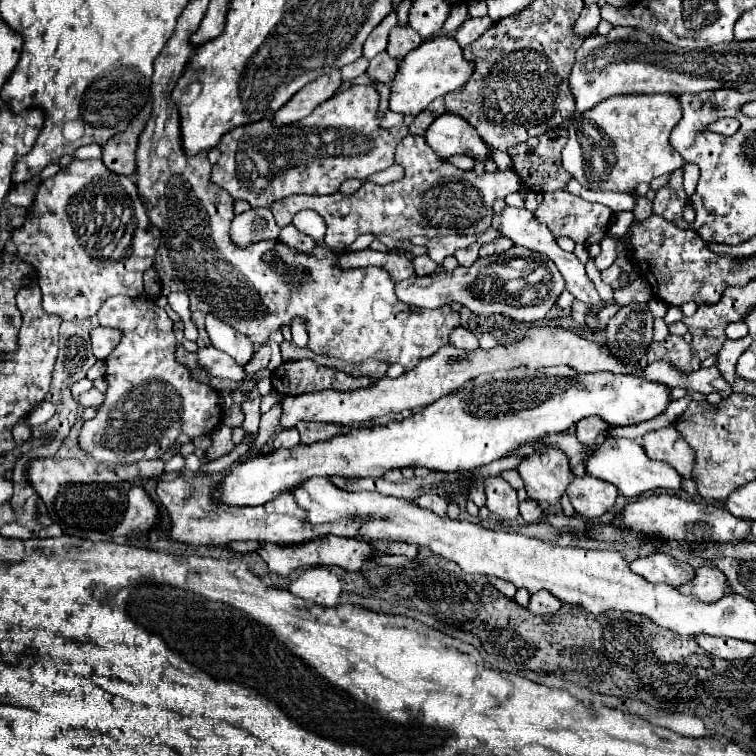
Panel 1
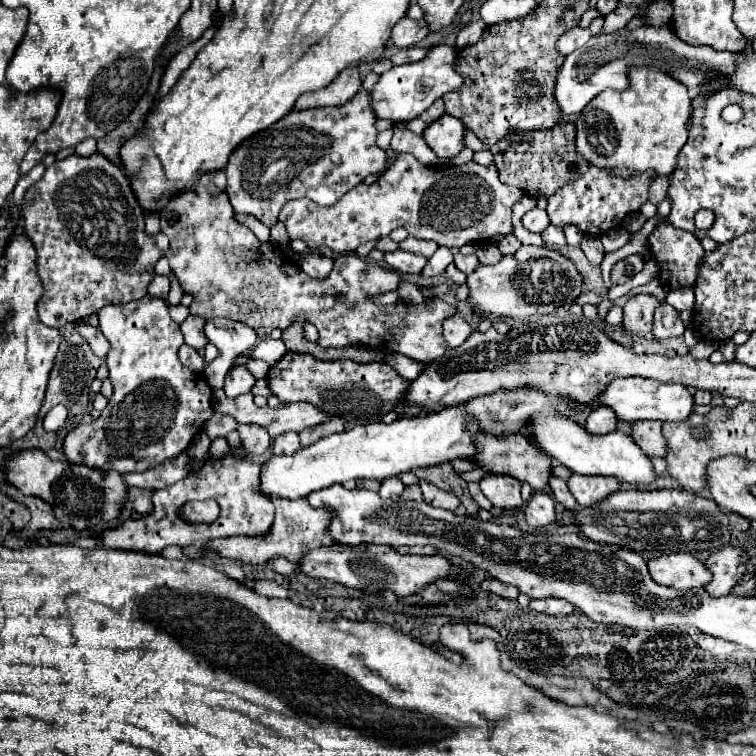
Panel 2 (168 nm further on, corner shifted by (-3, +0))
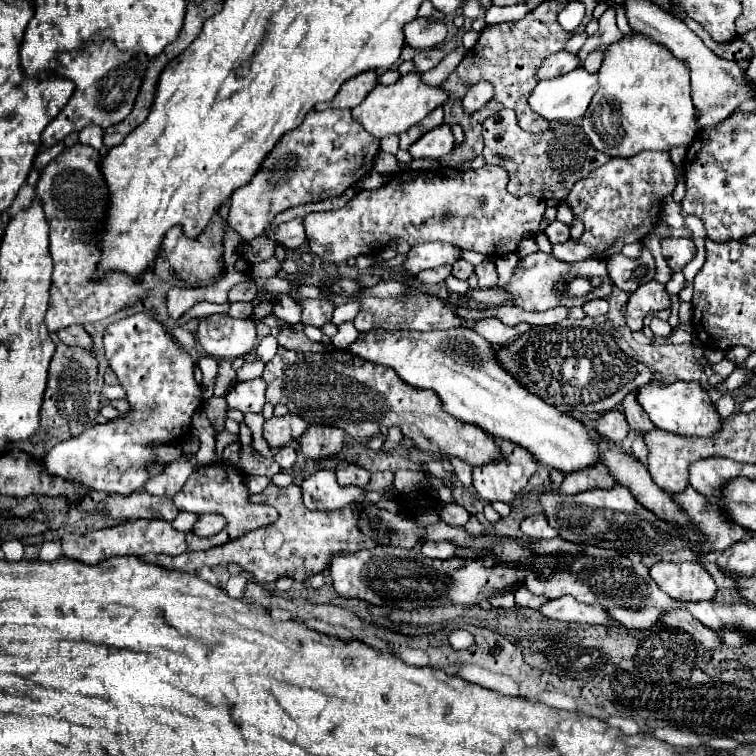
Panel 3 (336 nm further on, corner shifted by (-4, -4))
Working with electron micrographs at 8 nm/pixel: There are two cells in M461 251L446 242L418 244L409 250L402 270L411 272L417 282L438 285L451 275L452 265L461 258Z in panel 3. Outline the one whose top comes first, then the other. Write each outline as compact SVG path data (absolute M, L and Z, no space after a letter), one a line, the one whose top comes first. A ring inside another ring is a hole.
M429 242L413 246L406 255L402 270L415 277L422 271L453 265L461 258L461 249L446 242Z
M444 265L435 269L429 269L417 274L414 278L423 284L441 284L451 275L452 265Z

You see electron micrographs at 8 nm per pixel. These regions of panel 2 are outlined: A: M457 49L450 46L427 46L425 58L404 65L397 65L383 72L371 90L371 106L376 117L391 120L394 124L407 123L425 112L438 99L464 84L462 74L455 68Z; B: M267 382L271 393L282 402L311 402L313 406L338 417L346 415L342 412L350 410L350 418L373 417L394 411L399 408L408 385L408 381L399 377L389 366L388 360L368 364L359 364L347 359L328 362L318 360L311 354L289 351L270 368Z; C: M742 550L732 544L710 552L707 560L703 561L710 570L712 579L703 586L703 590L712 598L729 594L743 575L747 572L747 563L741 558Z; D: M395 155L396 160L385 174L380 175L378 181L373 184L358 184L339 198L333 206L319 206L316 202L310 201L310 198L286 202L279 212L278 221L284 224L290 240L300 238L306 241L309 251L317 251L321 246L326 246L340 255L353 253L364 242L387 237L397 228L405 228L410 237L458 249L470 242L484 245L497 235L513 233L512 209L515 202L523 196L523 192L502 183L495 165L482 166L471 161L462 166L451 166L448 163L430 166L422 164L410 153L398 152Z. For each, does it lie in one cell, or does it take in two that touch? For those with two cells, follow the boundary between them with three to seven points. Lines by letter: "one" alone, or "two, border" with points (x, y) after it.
A: one
B: one
C: one
D: one

